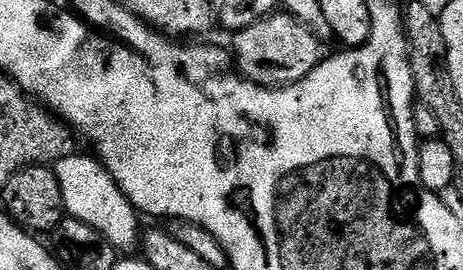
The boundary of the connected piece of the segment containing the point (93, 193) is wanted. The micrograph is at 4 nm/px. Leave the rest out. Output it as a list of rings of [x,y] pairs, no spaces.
[[[78,151],[62,161],[56,162],[55,172],[59,179],[59,187],[63,191],[65,212],[70,217],[79,219],[95,231],[99,231],[119,251],[138,248],[137,217],[139,210],[127,199],[127,195],[115,181],[107,167],[98,161],[96,156],[84,157],[84,152]]]

